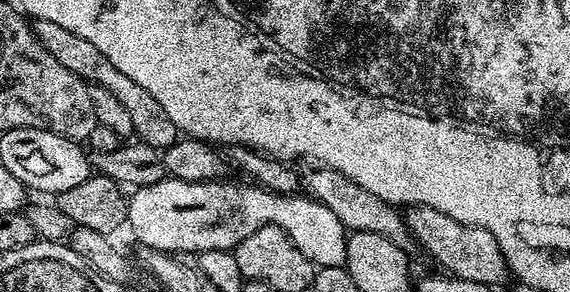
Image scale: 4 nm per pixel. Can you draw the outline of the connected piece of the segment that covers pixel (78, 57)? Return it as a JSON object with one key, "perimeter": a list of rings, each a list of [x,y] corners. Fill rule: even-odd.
{"perimeter":[[[36,19],[32,27],[39,44],[43,44],[43,48],[47,48],[47,52],[51,52],[51,56],[55,56],[55,60],[67,68],[67,72],[75,72],[75,76],[82,78],[86,84],[107,88],[111,96],[119,99],[119,104],[123,104],[123,108],[130,114],[133,134],[140,141],[155,147],[158,152],[164,152],[168,146],[177,142],[179,131],[175,120],[167,116],[165,109],[159,105],[159,100],[155,100],[155,96],[151,96],[151,92],[146,92],[140,84],[135,84],[135,80],[130,80],[123,72],[119,72],[119,68],[115,68],[115,64],[111,64],[111,60],[107,60],[107,56],[103,56],[95,44],[83,40],[83,36],[75,36],[75,32],[67,32],[67,28],[51,20]]]}

